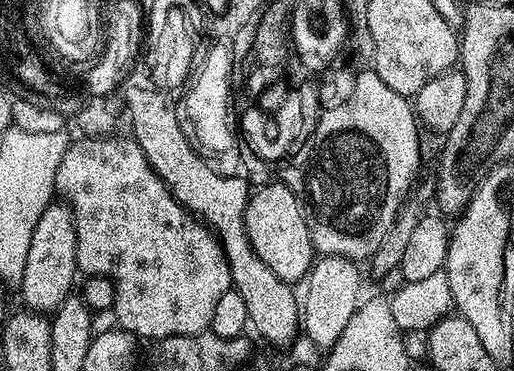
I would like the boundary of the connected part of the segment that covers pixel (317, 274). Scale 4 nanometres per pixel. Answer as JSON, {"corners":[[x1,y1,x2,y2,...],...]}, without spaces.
{"corners":[[338,255,317,256,313,260,302,288,302,333,308,336,321,351,335,347,341,341,352,321,352,316,362,305,360,299,360,268,349,257]]}

